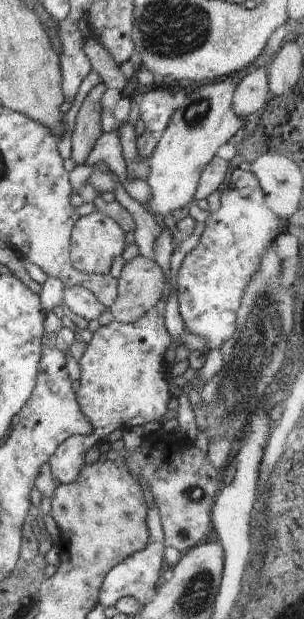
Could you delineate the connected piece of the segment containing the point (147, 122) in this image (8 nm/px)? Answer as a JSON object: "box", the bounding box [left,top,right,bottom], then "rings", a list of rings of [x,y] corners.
{"box":[139,86,176,136],"rings":[[[154,86],[143,93],[139,107],[145,130],[160,136],[176,110],[176,102],[167,87]]]}

